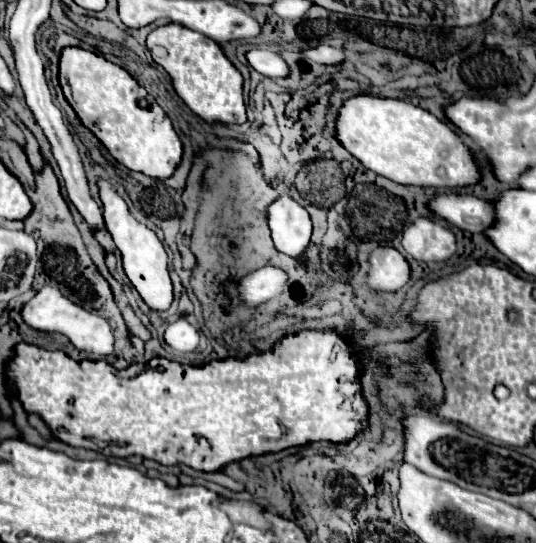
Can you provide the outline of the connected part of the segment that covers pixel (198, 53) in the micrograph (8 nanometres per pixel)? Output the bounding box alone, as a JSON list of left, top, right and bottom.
[147,24,247,124]

